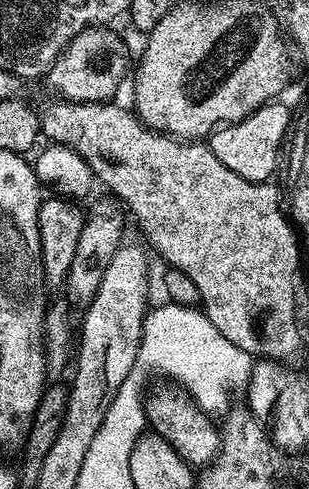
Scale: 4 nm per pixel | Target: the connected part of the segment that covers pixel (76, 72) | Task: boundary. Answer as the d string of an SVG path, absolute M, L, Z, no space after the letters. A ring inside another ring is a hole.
M90 26L79 33L61 52L54 64L48 65L47 81L60 99L75 104L100 104L114 99L117 87L131 72L129 48L125 40L109 26Z

